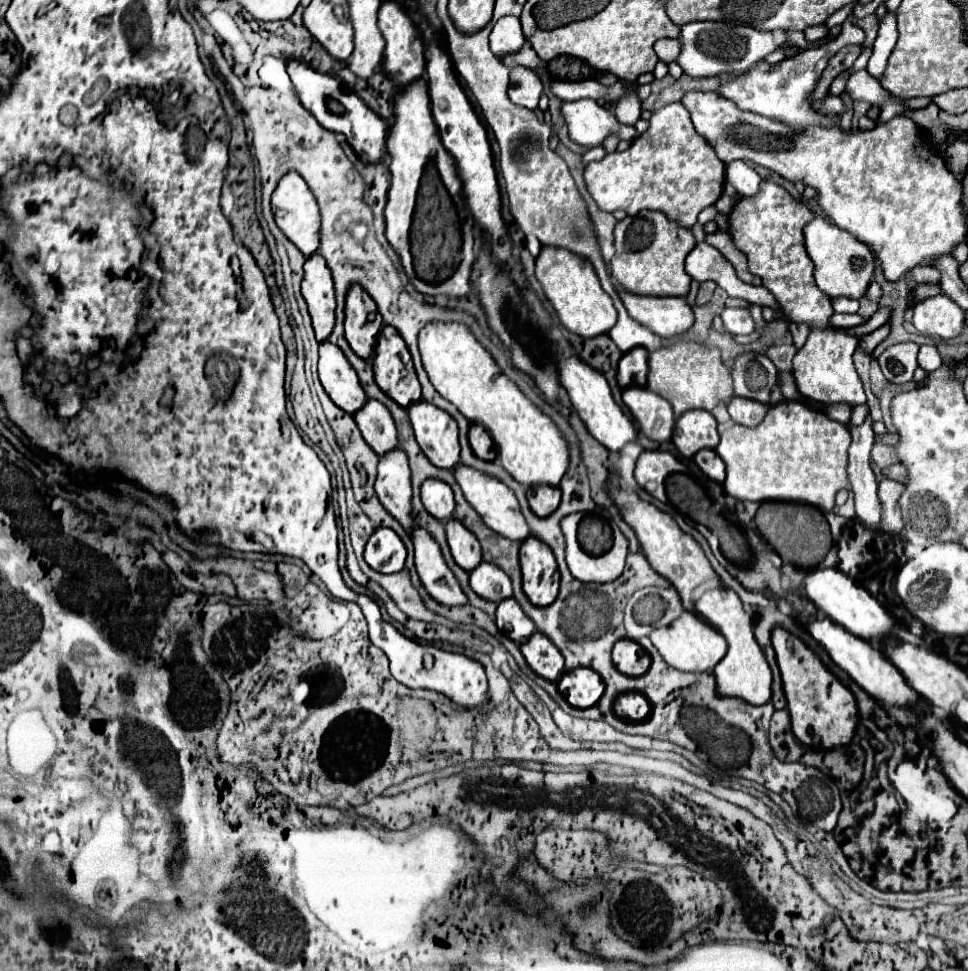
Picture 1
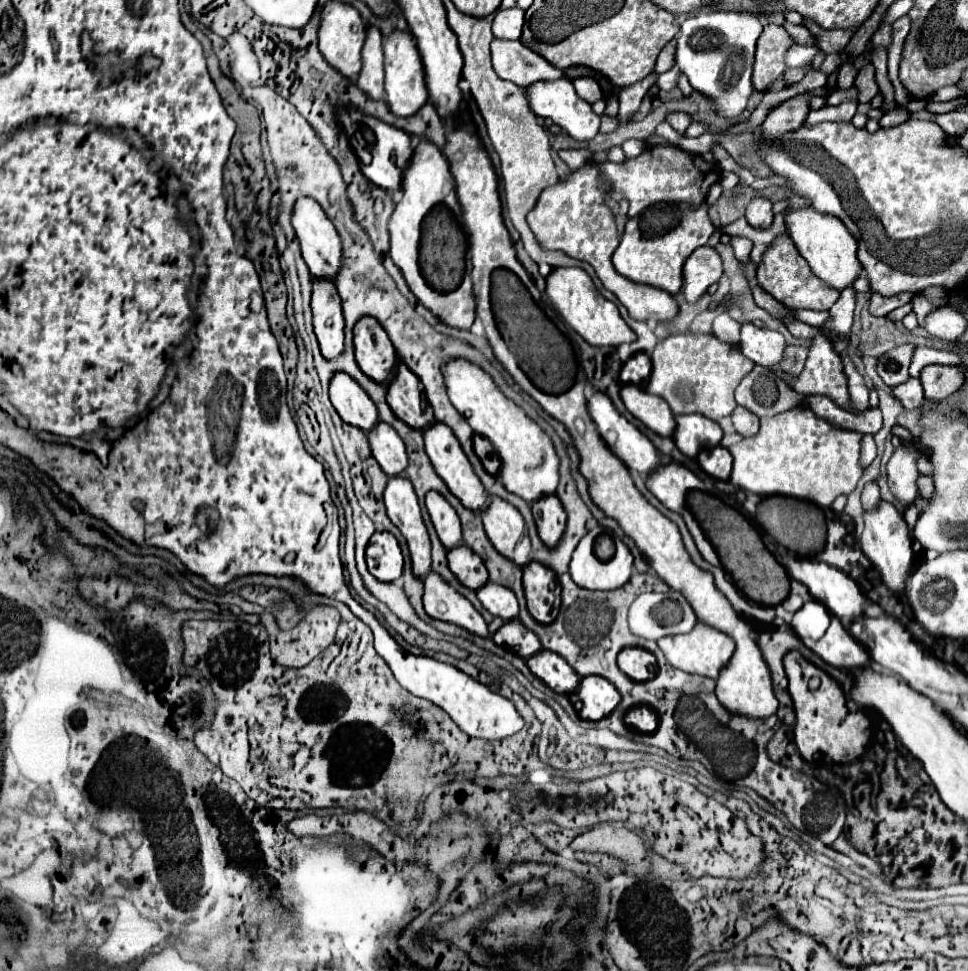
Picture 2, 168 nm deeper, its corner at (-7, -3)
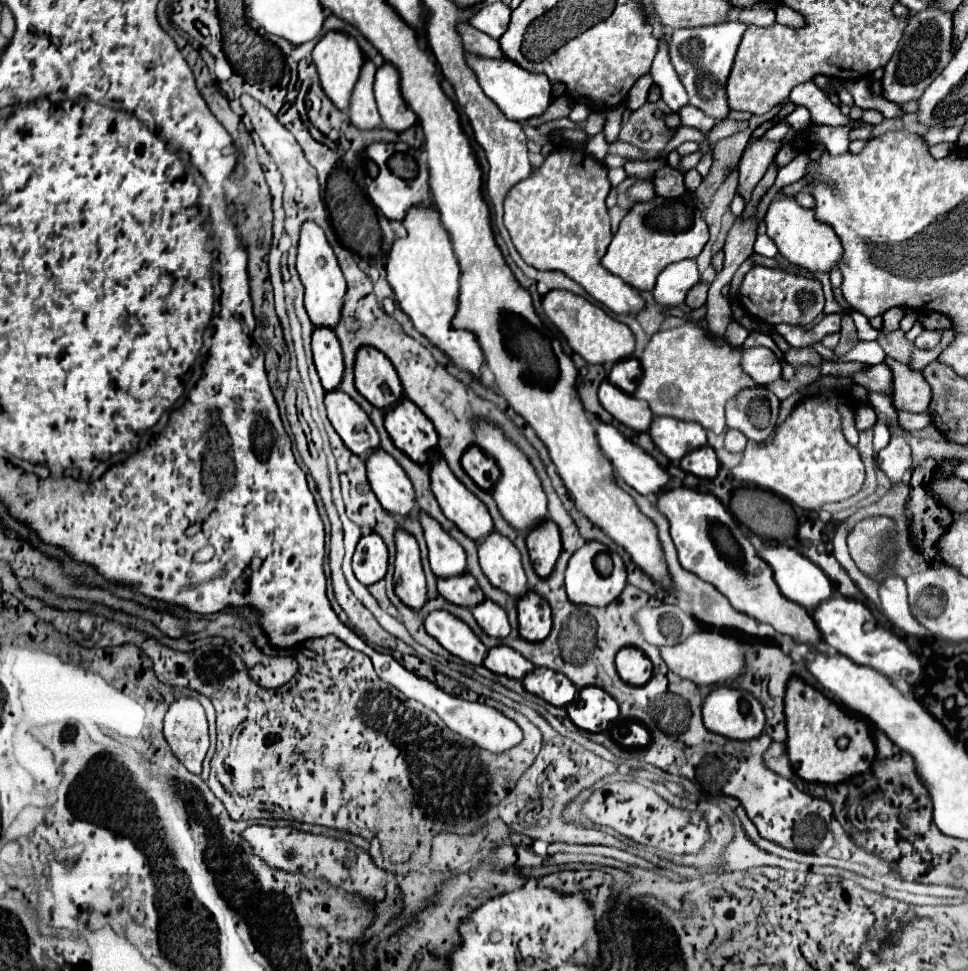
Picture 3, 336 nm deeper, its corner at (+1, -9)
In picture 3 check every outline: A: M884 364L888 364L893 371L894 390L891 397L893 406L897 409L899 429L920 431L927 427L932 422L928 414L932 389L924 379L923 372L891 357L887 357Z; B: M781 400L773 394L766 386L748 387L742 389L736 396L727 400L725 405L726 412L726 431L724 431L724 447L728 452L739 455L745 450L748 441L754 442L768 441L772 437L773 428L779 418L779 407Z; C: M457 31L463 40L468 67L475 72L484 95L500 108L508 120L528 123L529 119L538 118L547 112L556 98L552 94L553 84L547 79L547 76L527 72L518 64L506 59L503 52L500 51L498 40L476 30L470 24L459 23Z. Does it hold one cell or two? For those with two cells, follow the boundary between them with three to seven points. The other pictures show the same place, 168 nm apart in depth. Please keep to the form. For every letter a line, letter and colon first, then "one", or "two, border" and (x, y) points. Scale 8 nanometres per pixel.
A: two, border (897, 410), (912, 412), (927, 413)
B: two, border (726, 429), (735, 428), (748, 440)
C: two, border (466, 53), (472, 52), (478, 56), (505, 59)

